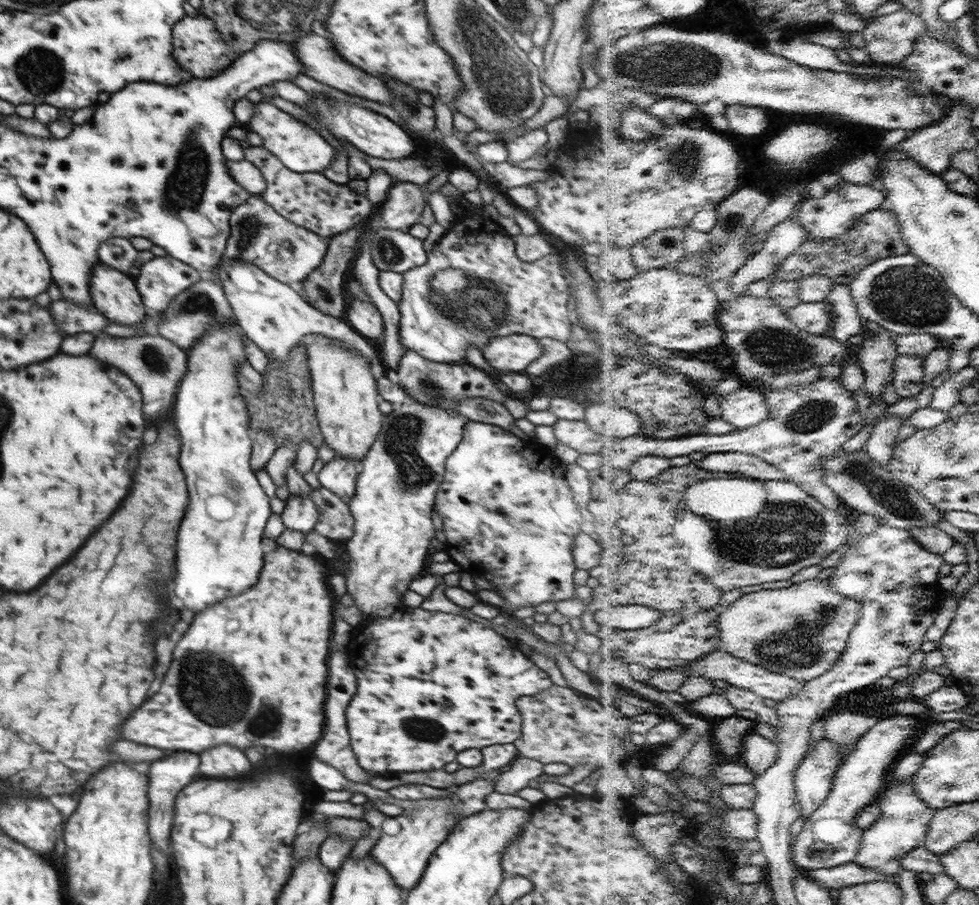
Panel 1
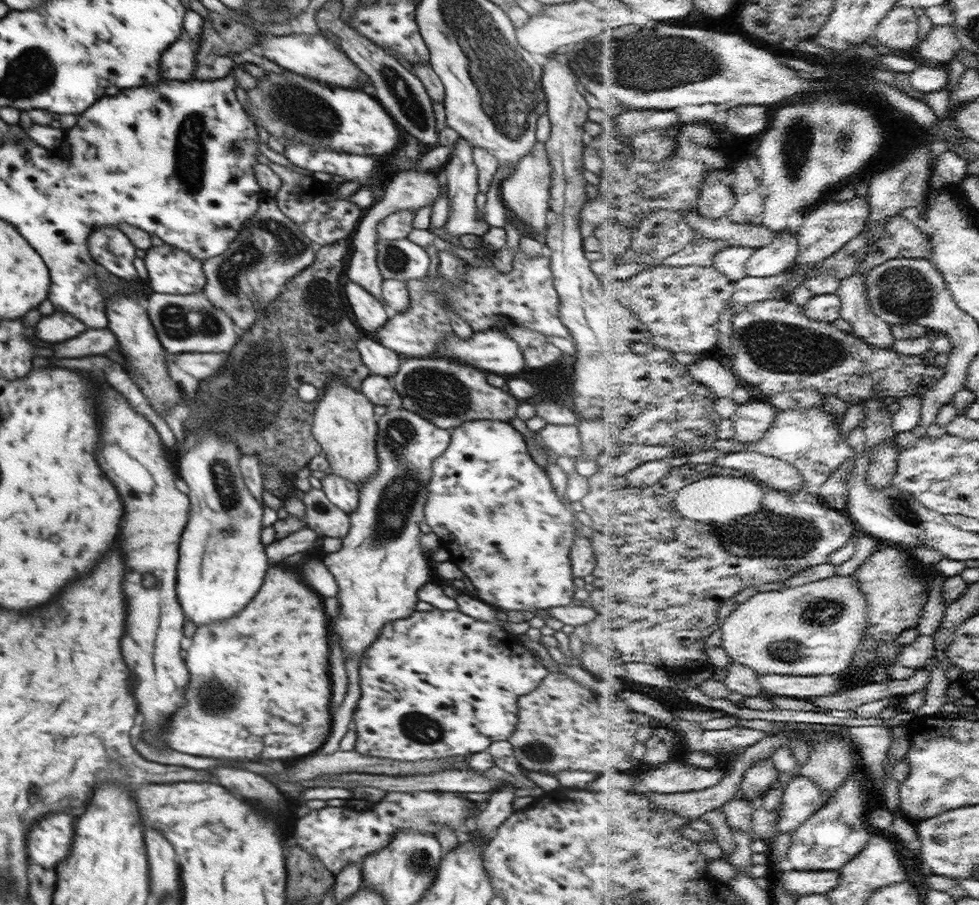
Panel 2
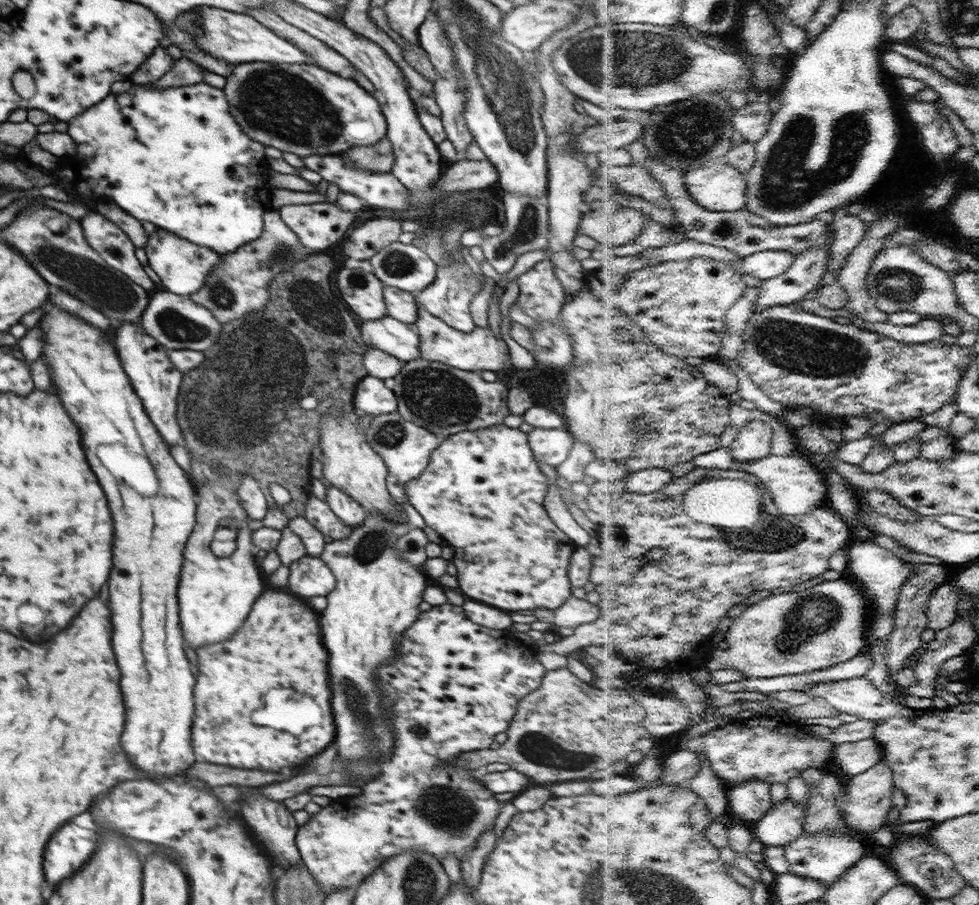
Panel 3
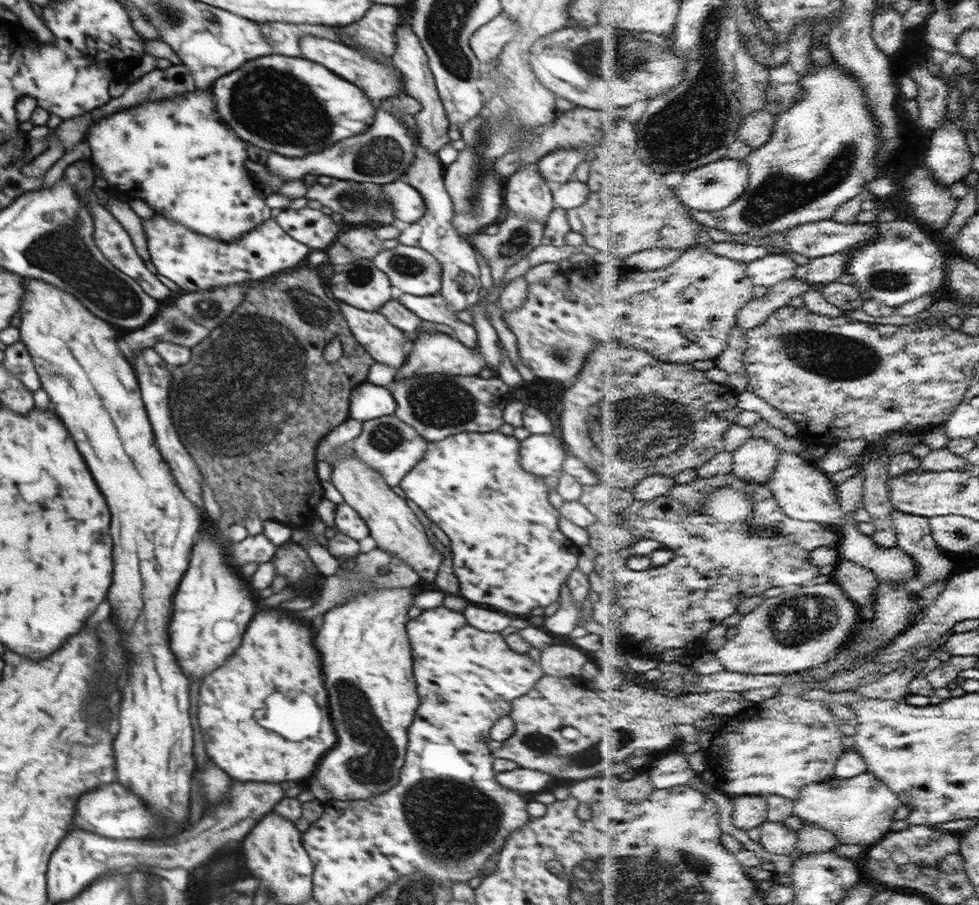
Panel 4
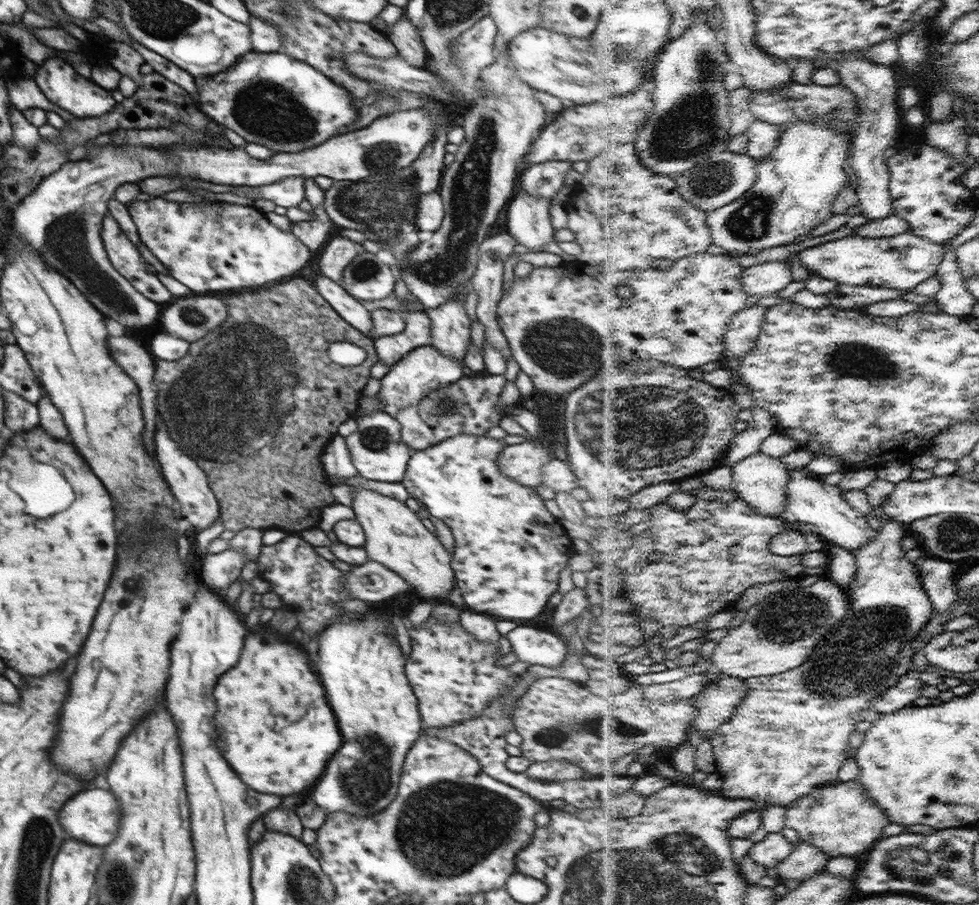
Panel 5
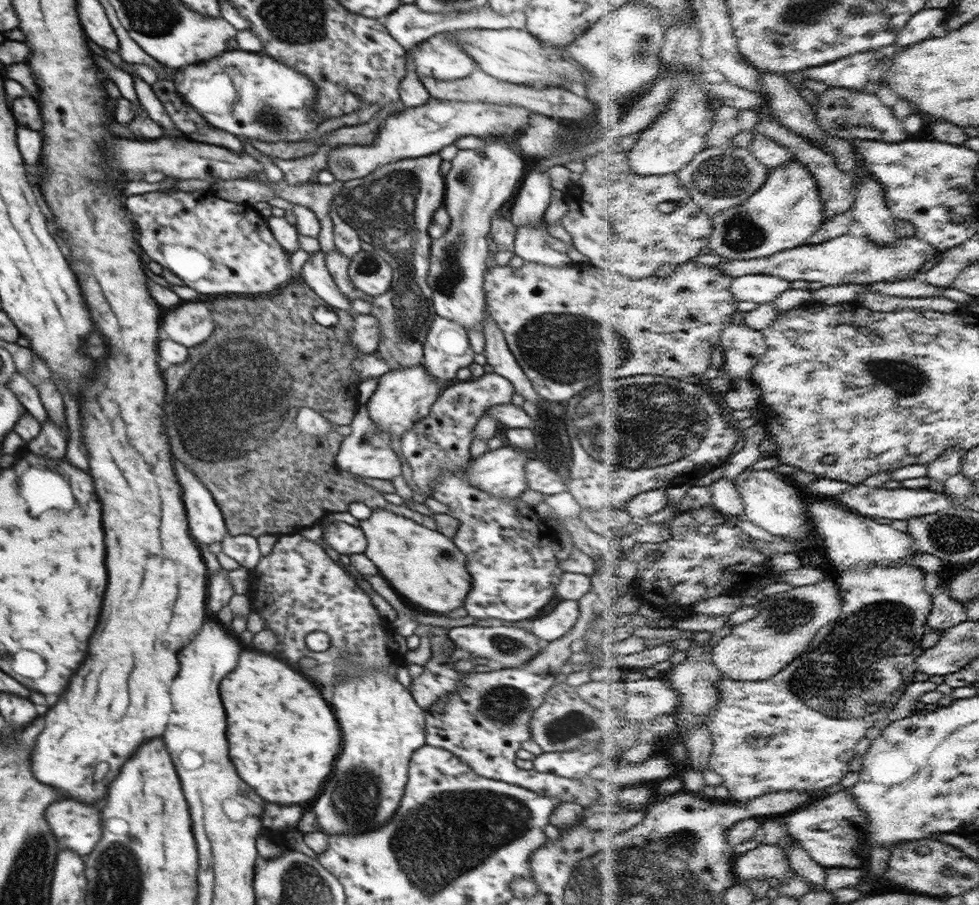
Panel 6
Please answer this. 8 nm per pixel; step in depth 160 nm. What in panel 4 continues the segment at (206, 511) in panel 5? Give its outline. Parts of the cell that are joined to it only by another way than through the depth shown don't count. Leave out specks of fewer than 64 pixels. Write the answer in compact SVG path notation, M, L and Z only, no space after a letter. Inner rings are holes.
M146 348L138 354L136 358L136 364L134 364L134 370L136 370L136 376L138 382L140 382L140 390L142 390L142 400L146 404L146 412L149 422L151 423L156 447L160 450L160 455L169 464L172 471L174 481L178 483L180 491L185 494L185 497L192 502L192 504L199 509L200 512L205 513L204 500L202 499L202 480L203 474L199 469L197 462L186 451L186 448L182 446L182 441L176 430L174 430L174 423L172 423L172 416L169 409L168 393L170 388L170 372L169 364L166 364L165 360L153 349Z

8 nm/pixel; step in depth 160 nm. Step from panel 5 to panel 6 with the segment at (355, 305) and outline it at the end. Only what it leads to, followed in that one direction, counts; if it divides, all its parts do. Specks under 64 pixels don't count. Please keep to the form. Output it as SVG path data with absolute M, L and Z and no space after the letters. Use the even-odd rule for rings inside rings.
M314 251L302 267L300 280L306 283L322 300L330 306L349 312L353 318L358 315L351 312L350 299L344 296L333 281L326 266L326 254Z

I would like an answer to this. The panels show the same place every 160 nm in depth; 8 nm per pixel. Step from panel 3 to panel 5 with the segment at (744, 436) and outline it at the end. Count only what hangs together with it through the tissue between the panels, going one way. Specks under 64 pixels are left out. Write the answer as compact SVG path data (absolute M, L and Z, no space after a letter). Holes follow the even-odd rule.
M764 452L756 453L734 467L734 486L740 496L750 503L760 514L786 517L789 515L789 485L793 474L782 459Z

